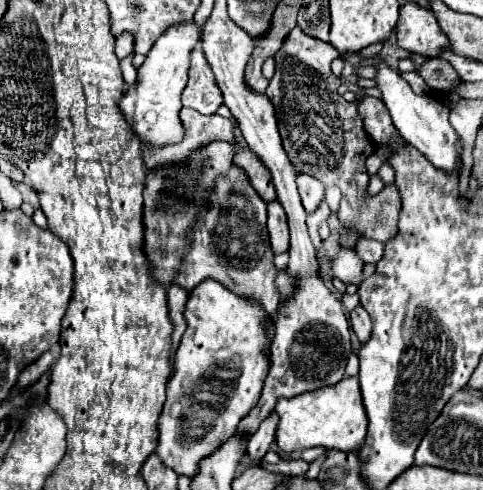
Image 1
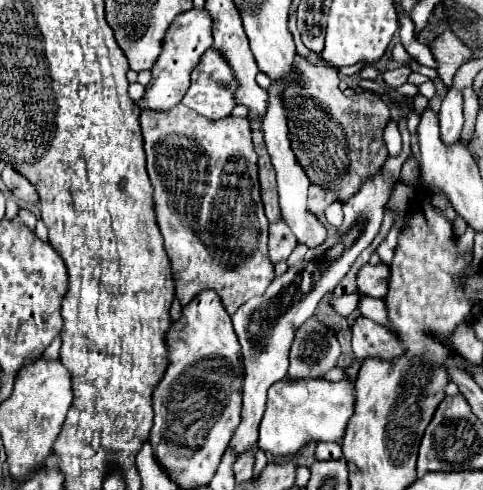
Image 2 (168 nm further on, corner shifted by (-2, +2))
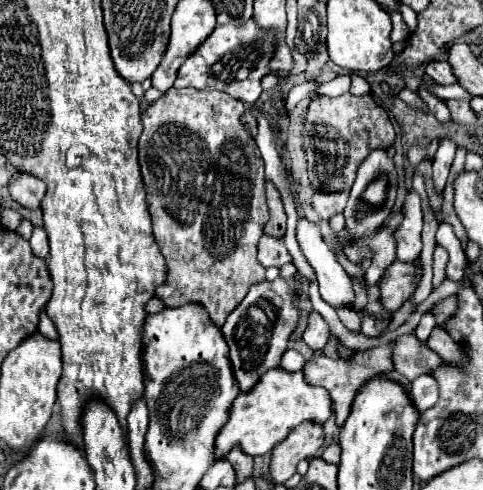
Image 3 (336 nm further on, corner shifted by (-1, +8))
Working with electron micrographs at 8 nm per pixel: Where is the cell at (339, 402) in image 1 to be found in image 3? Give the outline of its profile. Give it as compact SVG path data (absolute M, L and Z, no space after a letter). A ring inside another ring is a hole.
M281 368L267 370L249 392L239 392L239 396L233 400L229 408L229 420L215 438L215 460L227 458L235 446L249 456L267 454L301 422L323 424L331 414L333 408L327 392L319 386L307 384L301 372L285 372Z

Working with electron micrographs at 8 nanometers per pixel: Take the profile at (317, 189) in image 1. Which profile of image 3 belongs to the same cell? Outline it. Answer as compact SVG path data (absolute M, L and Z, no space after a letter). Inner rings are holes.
M315 192L313 196L313 208L315 212L329 220L331 216L339 214L345 210L347 206L347 198L349 198L349 192L337 192L337 194L327 194L327 192Z

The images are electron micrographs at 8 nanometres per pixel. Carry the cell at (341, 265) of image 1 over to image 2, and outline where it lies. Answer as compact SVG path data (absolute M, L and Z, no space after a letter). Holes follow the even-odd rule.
M364 264L360 268L360 272L356 274L356 284L358 290L362 294L374 296L374 298L382 298L384 290L386 290L386 282L388 282L388 266L386 264Z

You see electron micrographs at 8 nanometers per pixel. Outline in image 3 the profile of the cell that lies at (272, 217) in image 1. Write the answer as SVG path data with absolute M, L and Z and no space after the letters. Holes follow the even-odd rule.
M263 236L259 240L259 254L257 260L263 268L271 268L277 266L281 268L283 264L291 262L291 254L285 248L285 242L279 238L271 238L271 236Z

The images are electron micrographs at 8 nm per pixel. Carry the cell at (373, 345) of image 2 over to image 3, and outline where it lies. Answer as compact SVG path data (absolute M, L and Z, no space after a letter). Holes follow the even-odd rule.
M413 334L401 336L395 340L395 352L393 352L393 364L395 370L405 376L409 382L413 382L421 374L429 374L435 370L443 360L435 356L425 344L419 344L419 340Z

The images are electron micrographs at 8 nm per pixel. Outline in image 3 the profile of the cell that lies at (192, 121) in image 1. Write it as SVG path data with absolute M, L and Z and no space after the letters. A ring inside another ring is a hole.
M171 88L163 98L159 98L155 104L147 108L147 112L141 116L143 122L143 134L139 138L139 166L141 166L141 178L145 184L147 192L147 206L149 214L153 218L153 234L155 242L161 248L161 254L165 256L167 264L167 280L163 286L155 288L155 296L163 302L165 308L175 308L175 306L185 306L191 302L201 304L215 326L223 326L225 318L237 308L237 304L247 296L251 284L265 280L265 268L257 262L257 242L263 236L263 226L269 220L269 210L265 202L265 174L263 174L263 158L259 154L259 148L253 140L253 136L239 126L233 126L233 108L231 100L227 100L227 94L215 92L215 90L195 90L195 88Z

